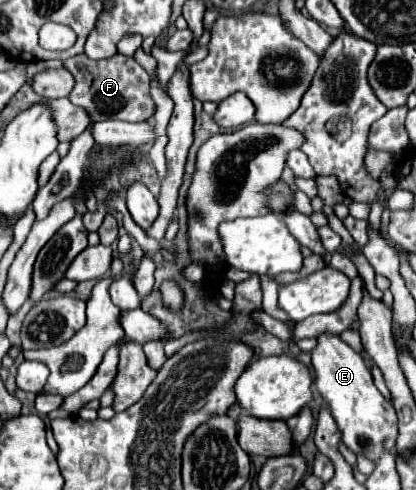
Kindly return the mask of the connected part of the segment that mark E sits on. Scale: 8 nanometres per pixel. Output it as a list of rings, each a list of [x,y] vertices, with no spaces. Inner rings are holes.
[[[322,334],[318,338],[318,346],[312,350],[312,366],[316,370],[316,386],[340,426],[342,442],[354,454],[362,454],[376,466],[382,460],[386,444],[390,442],[390,446],[396,446],[398,416],[392,402],[378,392],[362,358],[342,342],[340,336]]]

